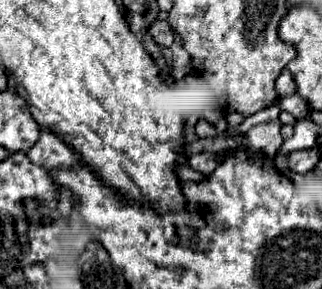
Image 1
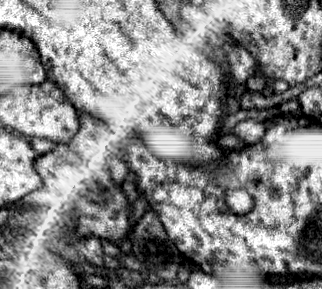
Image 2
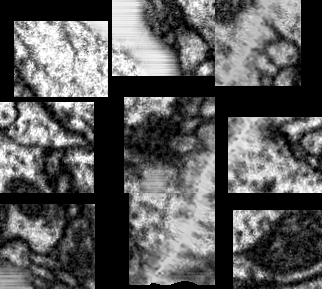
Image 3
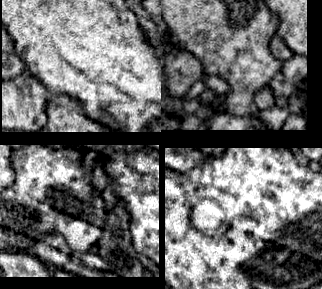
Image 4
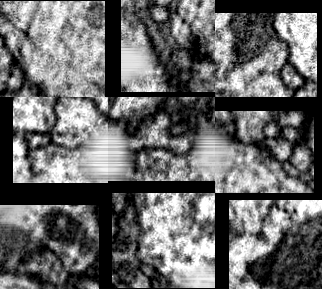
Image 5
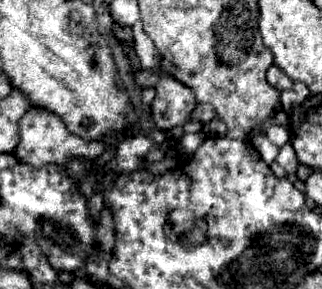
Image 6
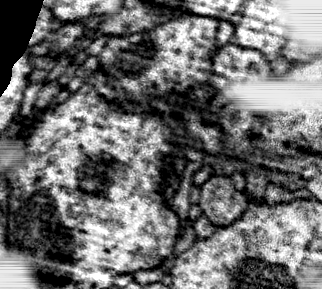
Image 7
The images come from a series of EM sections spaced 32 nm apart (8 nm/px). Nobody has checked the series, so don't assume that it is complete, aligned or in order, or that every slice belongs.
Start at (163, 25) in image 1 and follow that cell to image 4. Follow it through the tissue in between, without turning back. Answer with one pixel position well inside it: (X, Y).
(156, 7)

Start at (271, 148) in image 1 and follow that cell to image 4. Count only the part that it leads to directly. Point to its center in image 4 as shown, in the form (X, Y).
(265, 100)

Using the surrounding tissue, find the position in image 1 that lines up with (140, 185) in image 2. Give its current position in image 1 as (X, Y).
(89, 210)

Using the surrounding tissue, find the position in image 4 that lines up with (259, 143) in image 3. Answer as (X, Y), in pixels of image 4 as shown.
(262, 152)

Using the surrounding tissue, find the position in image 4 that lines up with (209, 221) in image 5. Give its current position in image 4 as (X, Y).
(208, 225)

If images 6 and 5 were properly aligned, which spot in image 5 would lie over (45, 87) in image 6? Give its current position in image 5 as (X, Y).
(63, 76)

